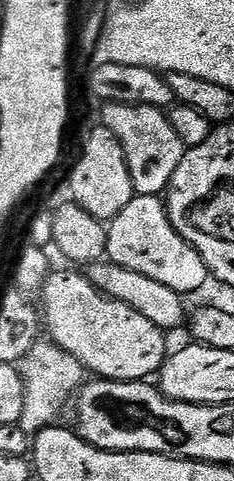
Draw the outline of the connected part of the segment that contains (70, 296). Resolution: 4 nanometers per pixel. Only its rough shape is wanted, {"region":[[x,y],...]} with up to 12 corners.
{"region":[[81,271],[42,285],[49,339],[87,373],[146,382],[167,333]]}

